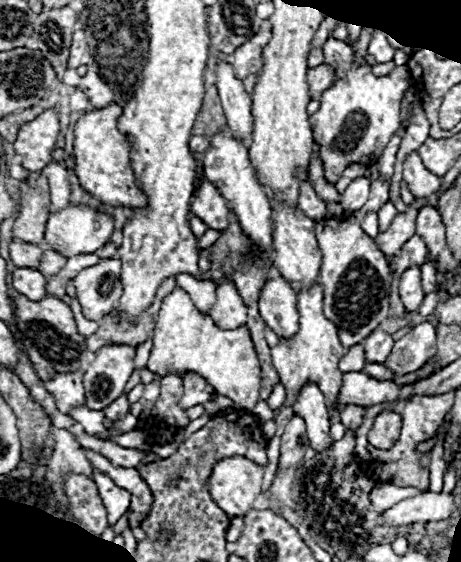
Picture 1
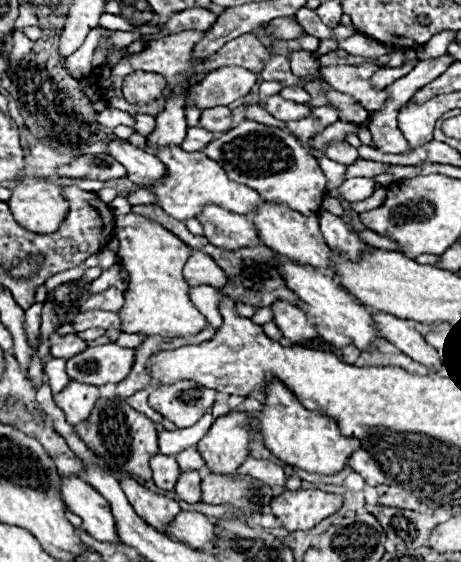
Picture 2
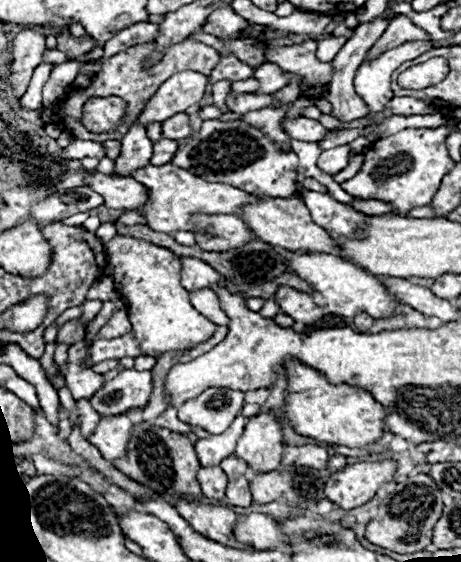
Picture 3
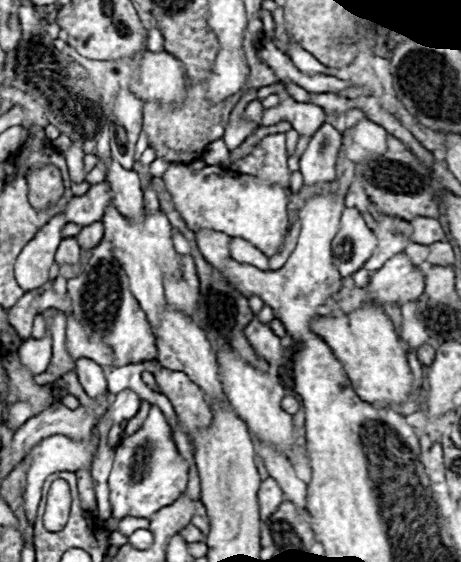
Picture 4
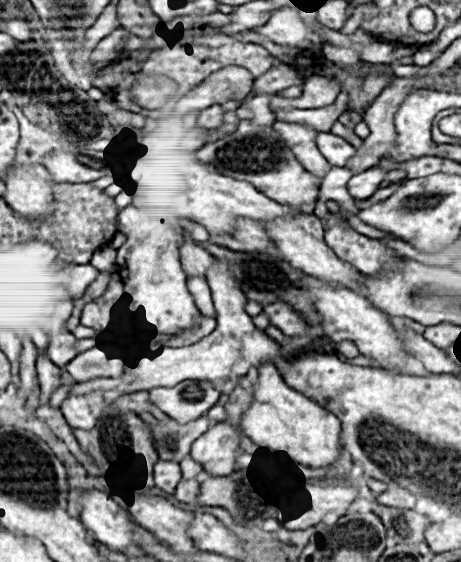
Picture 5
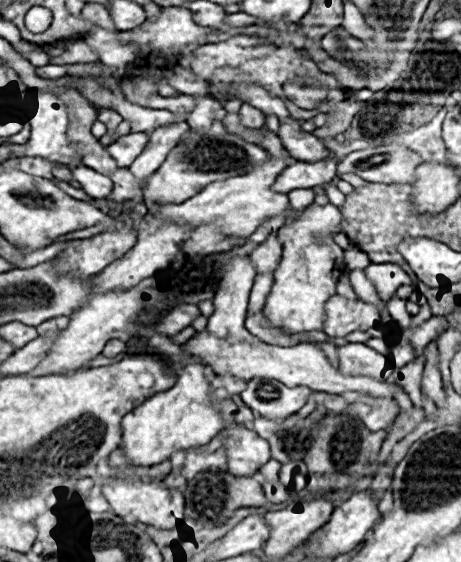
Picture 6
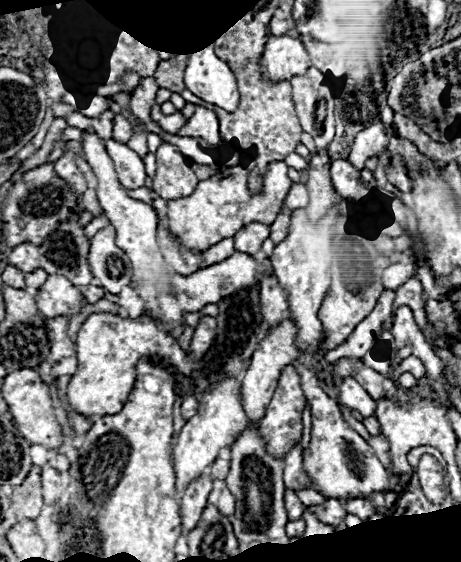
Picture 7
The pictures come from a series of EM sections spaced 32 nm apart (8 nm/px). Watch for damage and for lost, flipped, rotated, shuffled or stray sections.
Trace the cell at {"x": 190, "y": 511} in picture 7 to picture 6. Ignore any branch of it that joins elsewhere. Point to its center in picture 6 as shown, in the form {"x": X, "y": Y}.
{"x": 22, "y": 361}

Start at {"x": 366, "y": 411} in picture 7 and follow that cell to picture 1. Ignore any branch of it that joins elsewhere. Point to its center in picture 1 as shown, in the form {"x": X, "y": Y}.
{"x": 355, "y": 197}

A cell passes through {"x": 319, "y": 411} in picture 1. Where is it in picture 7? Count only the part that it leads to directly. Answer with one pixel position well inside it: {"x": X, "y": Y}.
{"x": 320, "y": 194}

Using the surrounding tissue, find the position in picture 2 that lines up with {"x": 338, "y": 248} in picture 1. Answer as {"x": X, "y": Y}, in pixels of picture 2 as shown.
{"x": 297, "y": 189}

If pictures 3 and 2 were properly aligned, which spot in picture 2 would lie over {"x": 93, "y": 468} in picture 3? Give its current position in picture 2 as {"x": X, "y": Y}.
{"x": 53, "y": 430}

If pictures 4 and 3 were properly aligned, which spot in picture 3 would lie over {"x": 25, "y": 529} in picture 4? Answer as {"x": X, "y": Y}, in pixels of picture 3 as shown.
{"x": 440, "y": 38}

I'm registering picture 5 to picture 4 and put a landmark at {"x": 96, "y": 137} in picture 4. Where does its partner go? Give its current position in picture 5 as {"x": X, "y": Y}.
{"x": 96, "y": 138}

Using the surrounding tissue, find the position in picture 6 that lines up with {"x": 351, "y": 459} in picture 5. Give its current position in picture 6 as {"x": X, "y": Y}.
{"x": 109, "y": 459}

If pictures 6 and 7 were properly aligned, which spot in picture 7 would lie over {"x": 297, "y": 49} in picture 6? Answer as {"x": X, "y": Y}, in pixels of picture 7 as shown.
{"x": 444, "y": 169}

